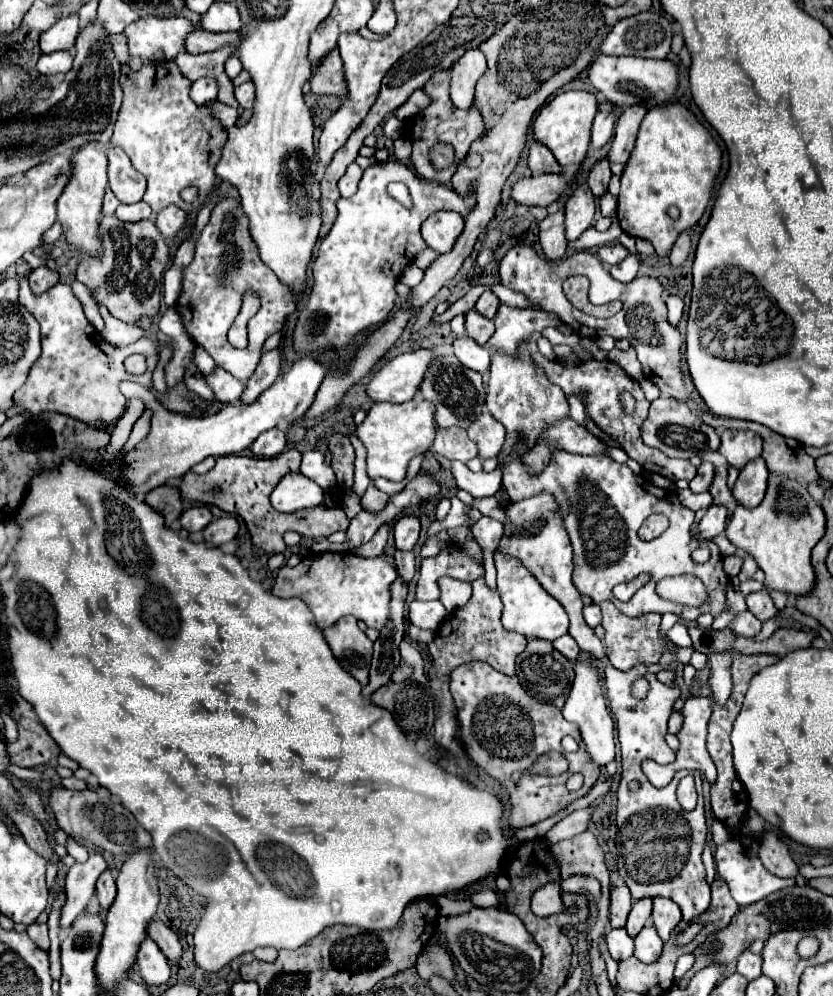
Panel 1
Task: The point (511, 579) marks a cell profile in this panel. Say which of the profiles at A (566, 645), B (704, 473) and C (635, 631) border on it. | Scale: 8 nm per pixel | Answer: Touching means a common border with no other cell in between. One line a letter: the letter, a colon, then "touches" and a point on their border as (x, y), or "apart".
A: touches (559, 637)
B: apart
C: apart

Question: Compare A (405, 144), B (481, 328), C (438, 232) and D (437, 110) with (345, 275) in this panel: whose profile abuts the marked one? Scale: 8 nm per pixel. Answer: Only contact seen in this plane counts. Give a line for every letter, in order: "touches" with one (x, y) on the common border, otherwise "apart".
A: touches (401, 160)
B: apart
C: touches (431, 215)
D: touches (425, 177)

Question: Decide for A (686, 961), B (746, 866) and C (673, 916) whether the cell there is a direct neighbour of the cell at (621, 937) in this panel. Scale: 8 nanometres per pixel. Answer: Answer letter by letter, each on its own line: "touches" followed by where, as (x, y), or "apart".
A: apart
B: apart
C: apart

